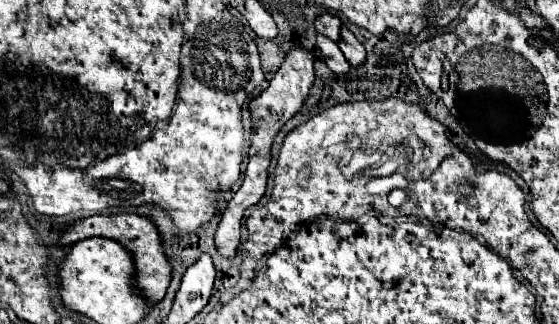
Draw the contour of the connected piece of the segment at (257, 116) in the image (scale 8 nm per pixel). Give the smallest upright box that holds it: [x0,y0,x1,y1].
[216,48,314,258]

